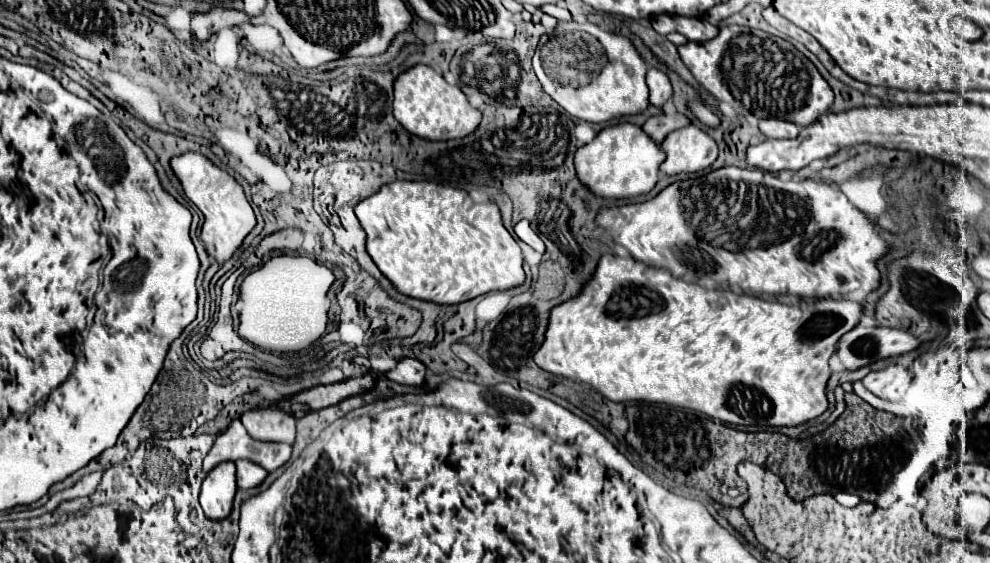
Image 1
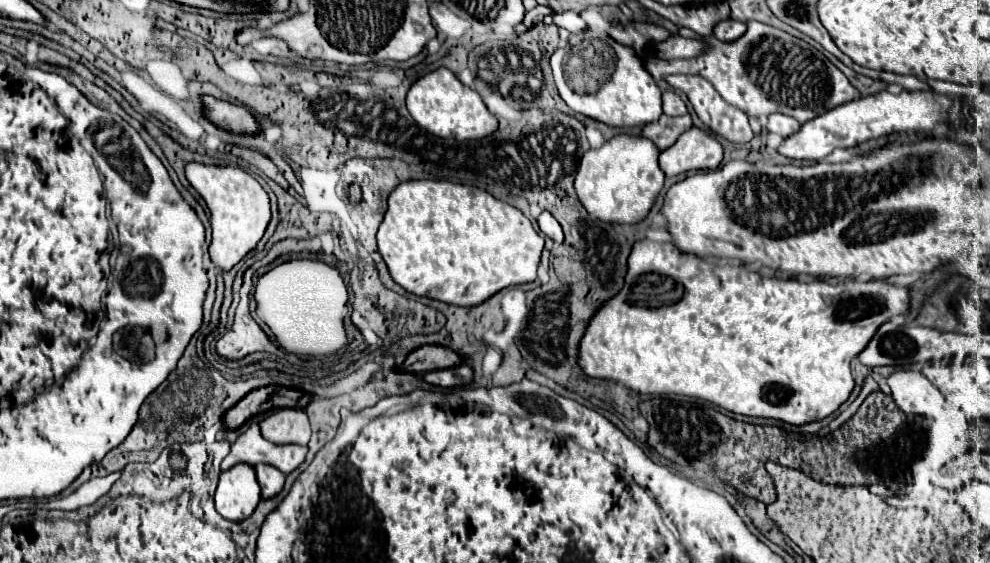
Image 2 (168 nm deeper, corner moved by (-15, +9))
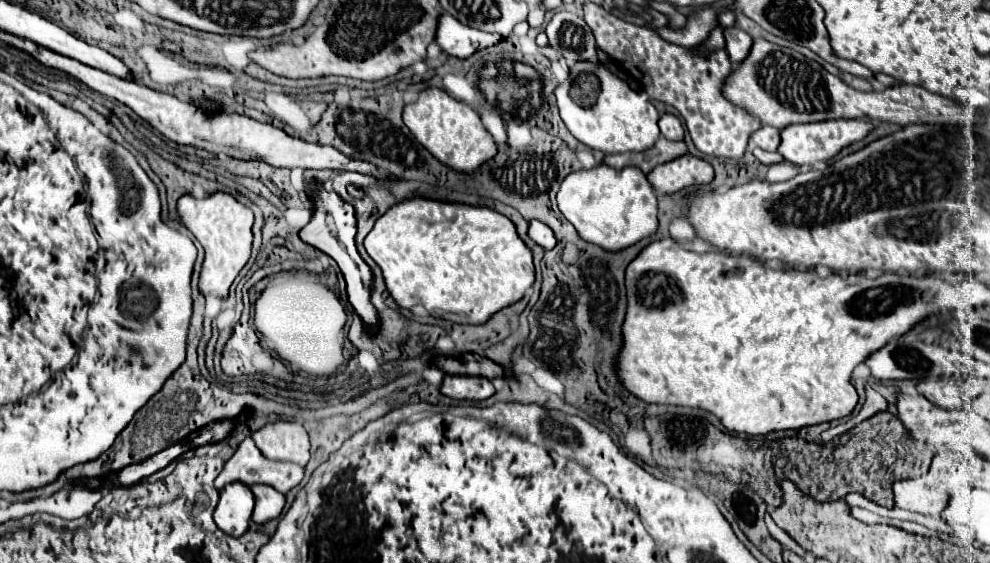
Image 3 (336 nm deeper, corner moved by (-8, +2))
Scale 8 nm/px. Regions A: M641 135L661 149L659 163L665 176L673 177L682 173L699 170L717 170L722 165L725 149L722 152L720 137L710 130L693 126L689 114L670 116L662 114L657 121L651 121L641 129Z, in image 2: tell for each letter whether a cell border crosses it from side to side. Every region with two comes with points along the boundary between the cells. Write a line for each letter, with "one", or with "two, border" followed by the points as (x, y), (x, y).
A: two, border (693, 126), (688, 128), (670, 146), (661, 151)

